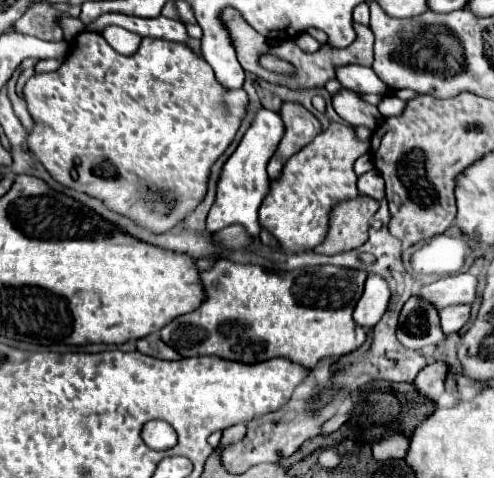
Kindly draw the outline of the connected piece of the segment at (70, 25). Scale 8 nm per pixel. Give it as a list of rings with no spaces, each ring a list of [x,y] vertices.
[[[61,17],[57,22],[63,29],[66,39],[75,39],[81,32],[86,30],[86,26],[78,18]]]

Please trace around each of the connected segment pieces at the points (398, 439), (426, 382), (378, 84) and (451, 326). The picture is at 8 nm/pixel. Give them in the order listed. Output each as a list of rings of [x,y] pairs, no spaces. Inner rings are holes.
[[[391,432],[373,444],[373,458],[387,460],[387,458],[405,458],[409,448],[409,438],[403,432]]]
[[[431,362],[427,364],[419,374],[417,378],[413,380],[413,384],[417,386],[417,390],[421,390],[427,398],[431,398],[433,402],[437,402],[437,398],[443,394],[445,390],[445,378],[447,378],[447,372],[449,372],[449,364],[447,362]]]
[[[339,66],[335,68],[335,74],[341,86],[351,88],[355,92],[361,92],[361,94],[373,94],[373,92],[385,94],[387,92],[387,86],[367,66]]]
[[[459,304],[459,306],[447,306],[441,312],[441,330],[445,334],[453,334],[459,332],[465,322],[471,316],[471,304]]]

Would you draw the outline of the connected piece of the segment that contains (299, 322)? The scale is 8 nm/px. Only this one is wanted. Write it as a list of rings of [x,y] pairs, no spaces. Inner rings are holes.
[[[219,258],[215,266],[201,274],[207,300],[193,312],[175,318],[161,330],[161,340],[175,348],[181,356],[221,356],[239,362],[263,362],[275,356],[293,358],[303,366],[315,368],[323,358],[339,358],[357,350],[365,338],[367,328],[353,320],[355,304],[359,302],[367,272],[363,268],[343,268],[335,264],[305,266],[287,272],[273,272],[259,264],[241,264],[229,258]]]

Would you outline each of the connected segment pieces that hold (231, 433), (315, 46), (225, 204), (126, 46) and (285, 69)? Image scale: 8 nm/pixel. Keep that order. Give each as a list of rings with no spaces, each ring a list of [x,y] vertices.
[[[237,424],[237,426],[231,426],[227,430],[223,430],[223,440],[221,444],[233,444],[243,440],[247,433],[247,427],[244,424]]]
[[[307,32],[299,34],[295,42],[301,46],[301,50],[303,50],[303,52],[315,52],[315,50],[319,50],[319,48],[321,48],[321,44],[319,44],[315,38],[311,38]]]
[[[267,108],[257,110],[249,130],[243,134],[237,150],[229,156],[229,160],[223,164],[223,170],[219,174],[215,202],[213,202],[209,216],[207,216],[207,230],[209,232],[217,232],[217,230],[231,226],[231,224],[241,224],[247,228],[247,232],[253,238],[259,238],[257,210],[269,192],[269,178],[267,178],[265,168],[267,168],[269,158],[277,150],[277,144],[281,142],[283,132],[285,132],[285,126],[283,126],[279,112],[273,112]]]
[[[107,26],[103,32],[103,38],[107,38],[107,42],[119,52],[119,54],[133,54],[137,48],[139,48],[139,42],[141,42],[141,36],[135,34],[135,32],[129,32],[125,28],[119,28],[119,26]]]
[[[264,54],[259,59],[261,66],[265,69],[279,72],[279,73],[286,73],[286,74],[293,74],[295,73],[295,68],[293,65],[289,64],[288,62],[282,61],[276,56],[272,54]]]

